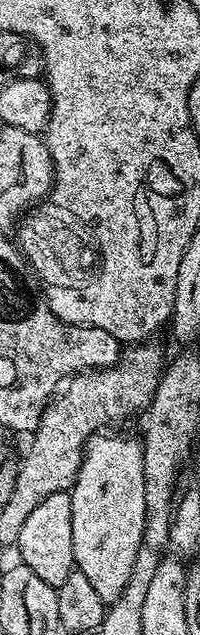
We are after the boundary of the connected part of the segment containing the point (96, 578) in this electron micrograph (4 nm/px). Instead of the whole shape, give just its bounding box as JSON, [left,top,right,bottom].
[71,431,145,603]

